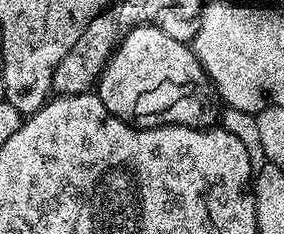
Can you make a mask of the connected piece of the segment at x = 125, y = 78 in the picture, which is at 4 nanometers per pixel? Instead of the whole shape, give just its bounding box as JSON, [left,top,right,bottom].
[96,23,220,129]

